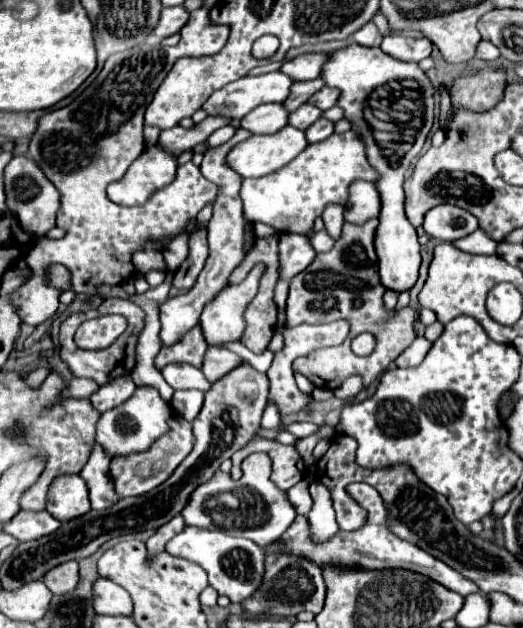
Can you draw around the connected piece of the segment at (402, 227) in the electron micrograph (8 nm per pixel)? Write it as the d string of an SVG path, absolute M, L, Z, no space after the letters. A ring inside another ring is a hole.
M350 44L346 48L328 52L328 62L322 66L322 80L326 82L326 86L330 88L338 88L340 96L336 106L344 110L344 118L352 124L352 130L356 126L356 132L360 136L360 140L366 146L366 158L370 162L370 166L374 166L374 170L378 172L378 180L374 182L378 194L380 194L380 224L376 228L376 236L374 236L374 248L378 254L378 268L380 268L380 280L386 288L392 290L408 290L414 286L414 282L418 280L418 268L420 268L420 244L418 244L418 236L414 226L408 222L406 212L404 212L404 176L406 170L410 166L410 162L420 154L426 136L432 128L432 120L434 120L434 86L430 84L430 80L424 76L424 72L418 68L418 64L406 64L406 62L398 62L396 58L392 60L388 54L384 54L380 48L368 48L368 46L360 46L360 44ZM386 84L402 84L402 96L392 96L392 94L374 94L376 90L380 90Z

